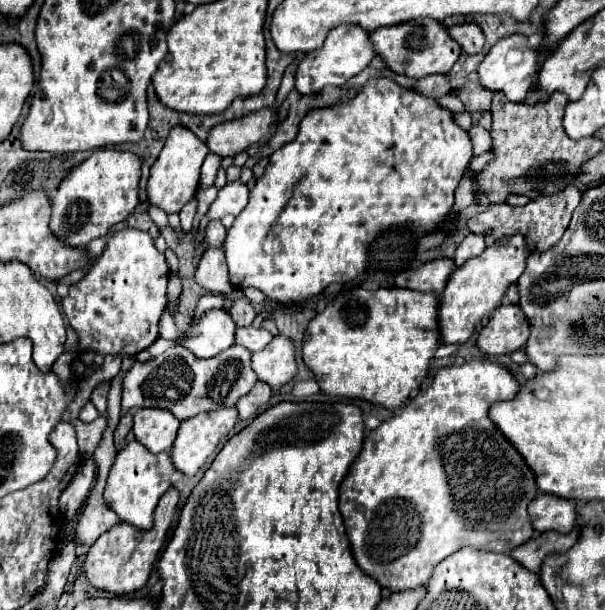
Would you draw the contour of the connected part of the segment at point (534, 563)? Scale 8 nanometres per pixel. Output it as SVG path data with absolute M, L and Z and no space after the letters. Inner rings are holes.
M575 527L571 533L567 535L561 535L557 531L545 531L545 533L535 533L533 539L517 549L513 549L511 557L521 563L523 567L527 567L529 571L533 573L539 573L541 571L541 565L543 565L543 559L547 555L553 555L553 553L565 553L569 551L581 537L581 529Z

